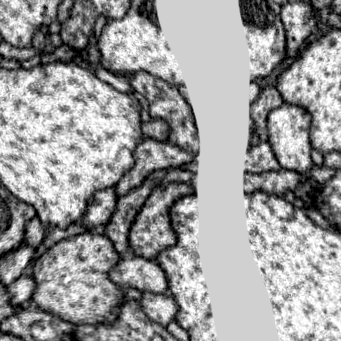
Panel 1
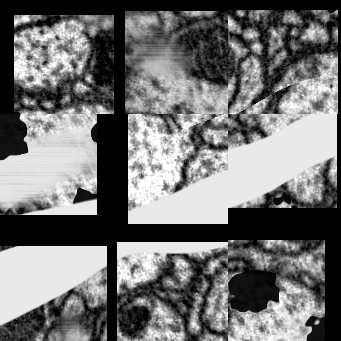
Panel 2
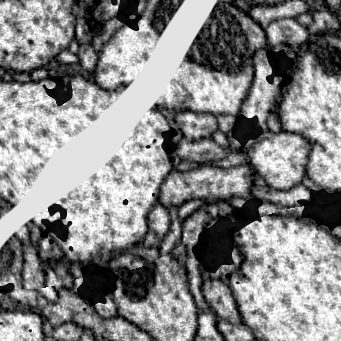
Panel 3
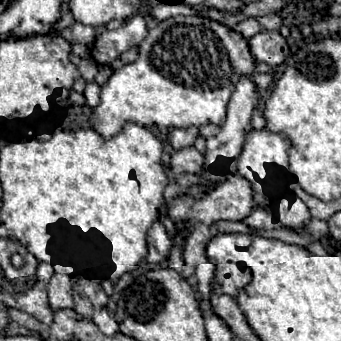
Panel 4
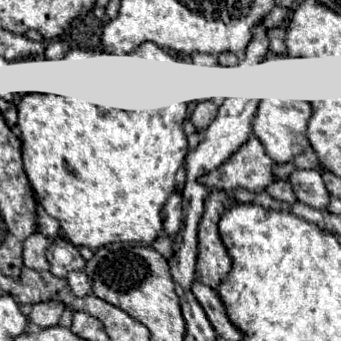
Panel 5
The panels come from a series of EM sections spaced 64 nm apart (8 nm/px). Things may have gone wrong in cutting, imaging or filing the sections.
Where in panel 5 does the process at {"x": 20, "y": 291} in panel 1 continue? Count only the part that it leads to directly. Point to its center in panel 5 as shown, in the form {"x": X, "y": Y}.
{"x": 78, "y": 280}

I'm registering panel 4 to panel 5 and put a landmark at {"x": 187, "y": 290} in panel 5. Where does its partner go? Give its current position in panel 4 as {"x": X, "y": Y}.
{"x": 211, "y": 305}

